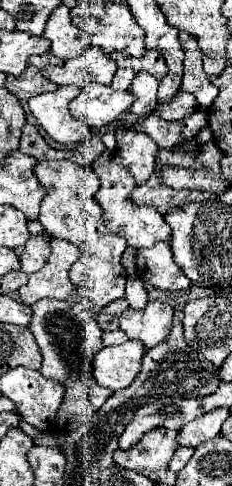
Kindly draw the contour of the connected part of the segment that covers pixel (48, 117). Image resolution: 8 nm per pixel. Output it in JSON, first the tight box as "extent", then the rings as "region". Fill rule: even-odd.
{"extent":[28,86,88,146],"region":[[[60,86],[54,92],[38,94],[28,100],[30,112],[38,120],[38,126],[46,130],[46,134],[60,142],[62,146],[80,144],[82,138],[88,136],[88,126],[74,118],[68,110],[68,104],[76,98],[80,90],[76,86]]]}

